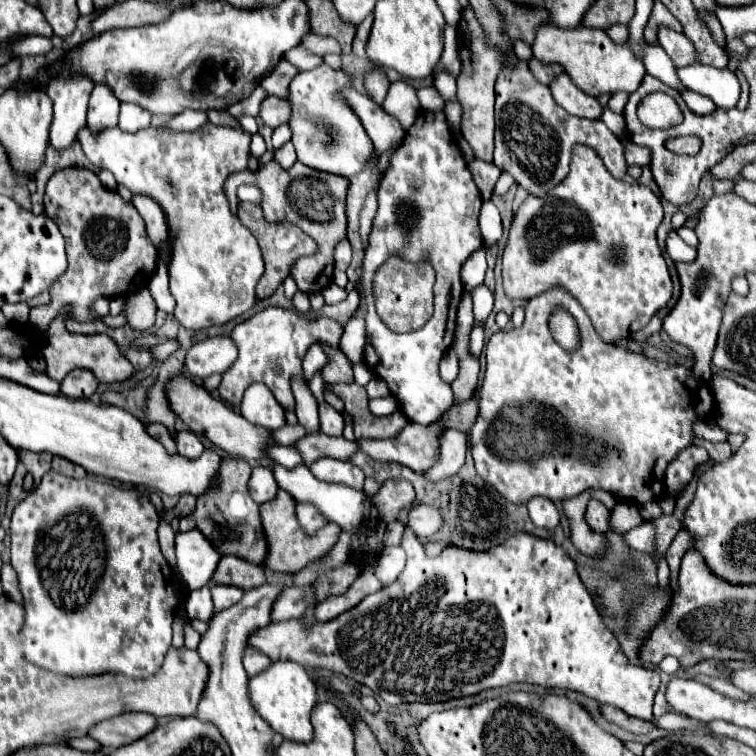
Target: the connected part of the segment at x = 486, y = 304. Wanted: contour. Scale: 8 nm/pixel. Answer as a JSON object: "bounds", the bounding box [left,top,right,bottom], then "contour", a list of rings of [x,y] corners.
{"bounds":[470,284,494,324],"contour":[[[485,284],[470,292],[473,301],[474,324],[483,321],[485,323],[488,315],[493,309],[494,297]]]}

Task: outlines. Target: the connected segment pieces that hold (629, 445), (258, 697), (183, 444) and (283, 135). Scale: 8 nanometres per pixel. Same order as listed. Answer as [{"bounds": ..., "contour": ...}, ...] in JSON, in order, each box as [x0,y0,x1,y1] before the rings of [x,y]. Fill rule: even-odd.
[{"bounds":[469,287,715,503],"contour":[[[551,287],[529,299],[523,327],[495,333],[485,353],[487,371],[481,387],[479,417],[469,435],[471,455],[477,475],[501,491],[511,503],[527,503],[537,495],[563,501],[591,487],[605,489],[619,501],[645,503],[659,499],[665,493],[667,465],[693,441],[691,423],[709,417],[715,409],[711,391],[691,369],[659,363],[645,355],[639,357],[613,343],[605,343],[595,333],[581,303],[563,287]],[[557,303],[567,307],[579,323],[583,341],[577,351],[565,351],[549,333],[547,319]]]},{"bounds":[249,661,317,743],"contour":[[[275,661],[265,671],[257,673],[249,679],[249,697],[253,709],[269,723],[269,727],[283,735],[285,739],[293,739],[299,743],[307,743],[313,739],[313,727],[309,723],[309,713],[317,703],[317,687],[311,681],[305,667],[293,661]]]},{"bounds":[177,431,205,459],"contour":[[[179,431],[177,447],[179,447],[179,455],[185,459],[197,459],[205,451],[201,439],[193,431]]]},{"bounds":[273,125,291,149],"contour":[[[279,125],[277,129],[273,129],[273,147],[279,149],[281,145],[285,145],[291,139],[291,131],[287,125]]]}]

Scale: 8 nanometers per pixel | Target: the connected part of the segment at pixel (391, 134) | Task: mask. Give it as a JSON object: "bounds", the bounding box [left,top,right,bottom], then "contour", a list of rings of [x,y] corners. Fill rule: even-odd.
{"bounds":[343,89,405,157],"contour":[[[345,89],[343,93],[345,93],[349,105],[359,115],[367,135],[371,137],[371,141],[375,145],[375,153],[379,157],[385,151],[401,145],[401,139],[405,137],[405,129],[393,115],[383,111],[383,107],[377,107],[377,103],[373,103],[367,95],[361,95],[355,89]]]}

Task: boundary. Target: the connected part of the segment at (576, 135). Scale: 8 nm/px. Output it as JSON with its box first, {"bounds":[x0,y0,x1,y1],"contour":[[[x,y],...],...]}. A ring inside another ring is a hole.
{"bounds":[495,61,627,197],"contour":[[[519,61],[517,67],[499,75],[495,93],[495,165],[509,173],[529,195],[543,197],[567,177],[571,147],[575,143],[593,147],[615,179],[623,179],[627,175],[623,145],[607,129],[607,125],[603,121],[569,115],[555,103],[551,89],[533,77],[525,61]]]}

